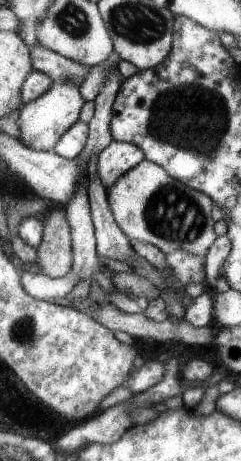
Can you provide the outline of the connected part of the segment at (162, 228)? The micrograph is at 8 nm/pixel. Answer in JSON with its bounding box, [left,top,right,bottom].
[107,159,216,256]

